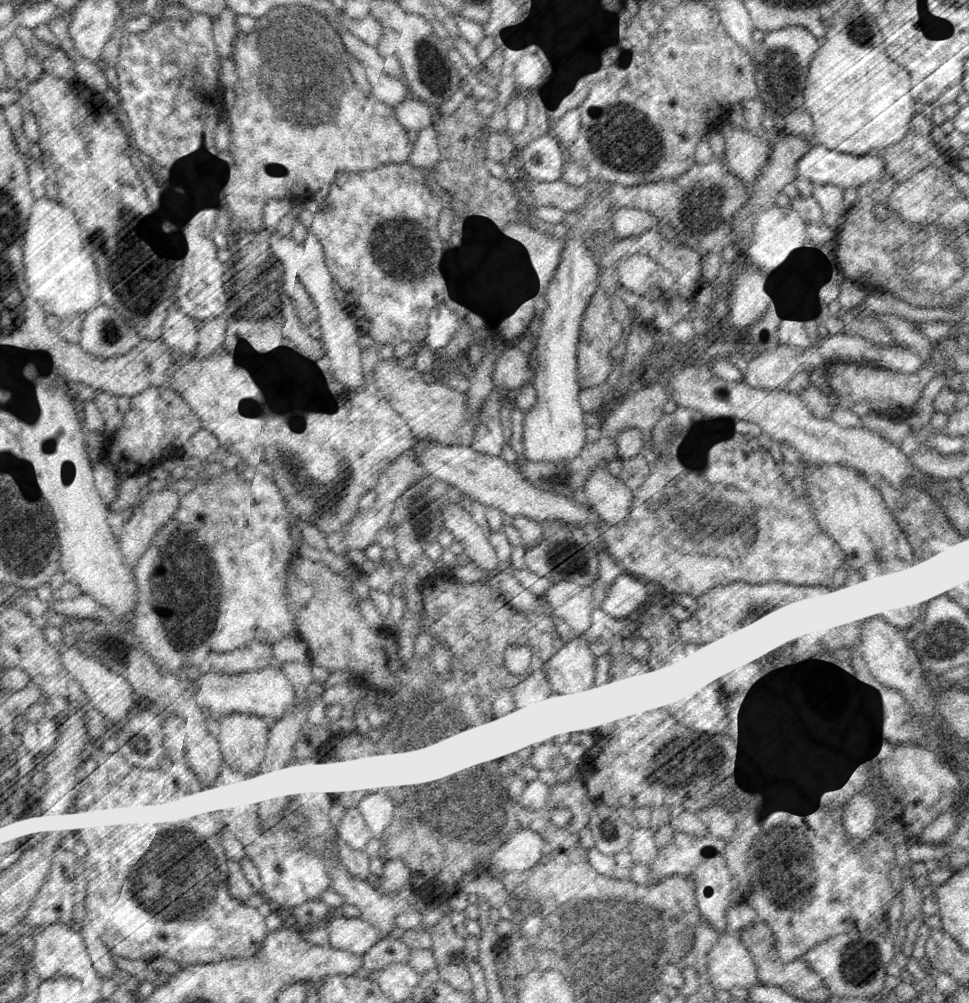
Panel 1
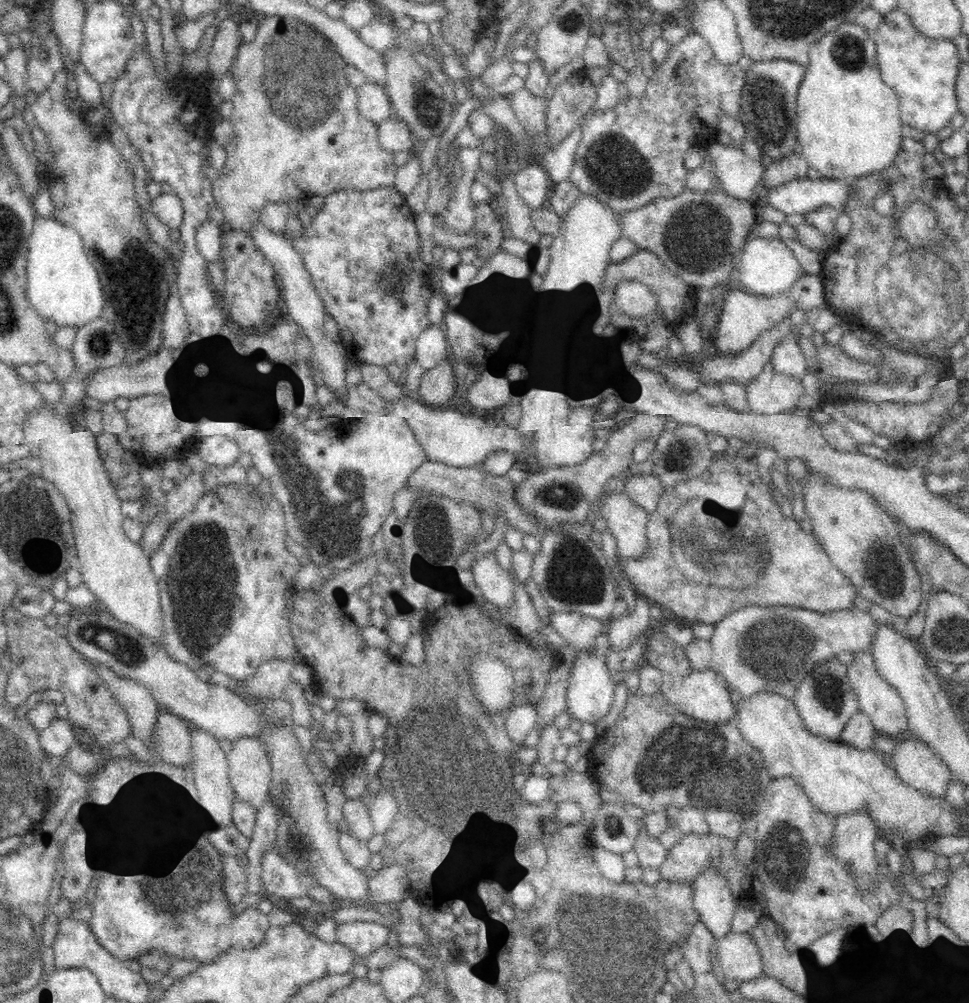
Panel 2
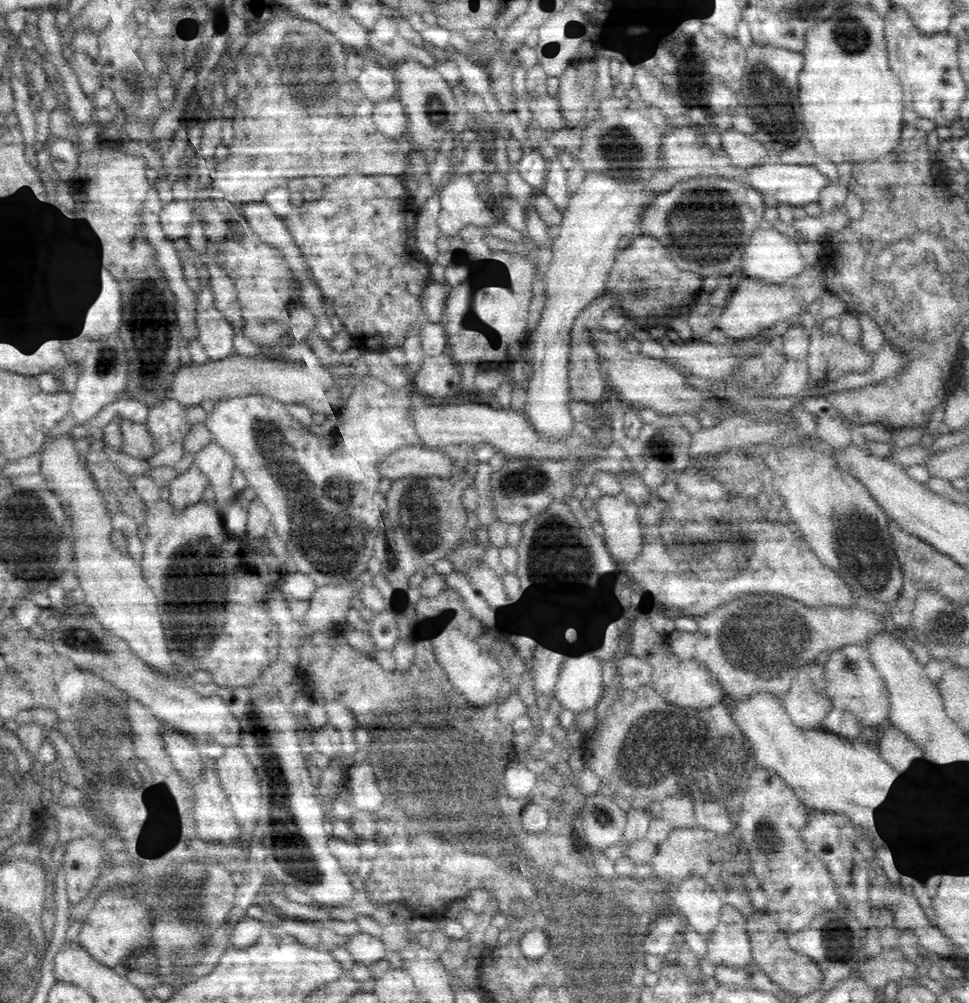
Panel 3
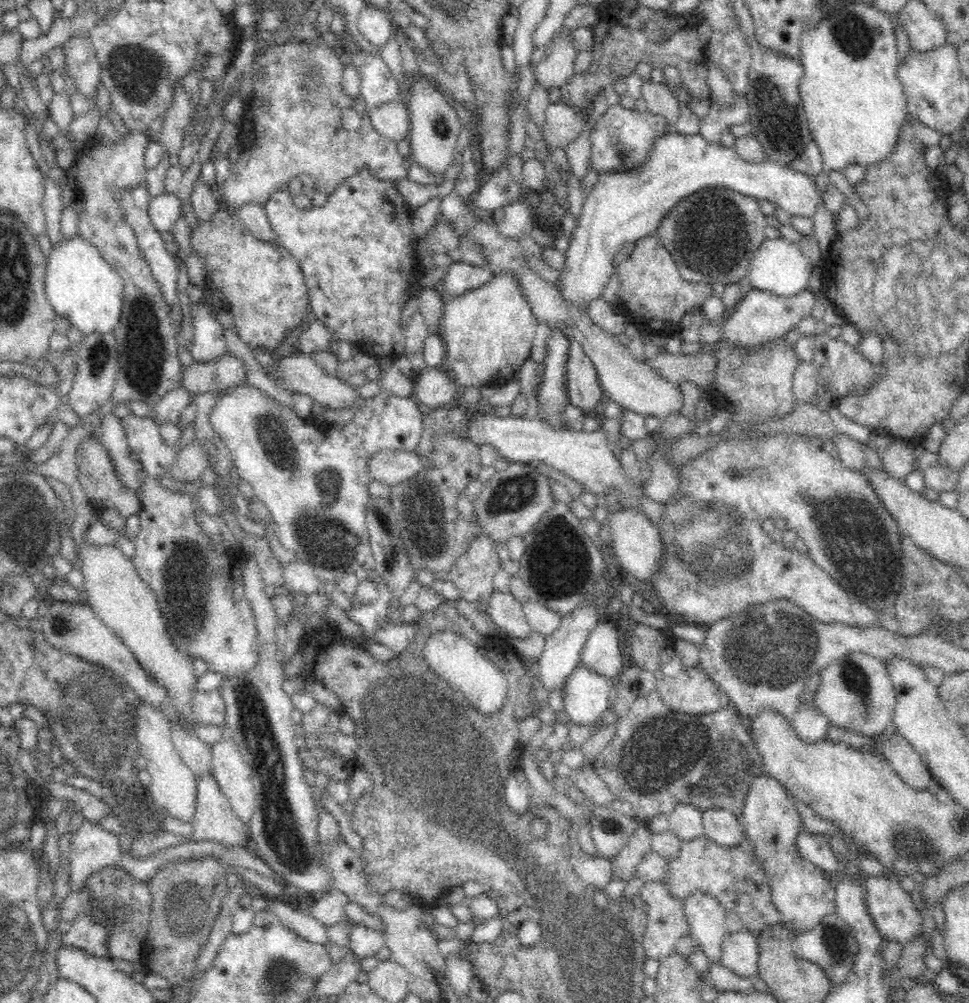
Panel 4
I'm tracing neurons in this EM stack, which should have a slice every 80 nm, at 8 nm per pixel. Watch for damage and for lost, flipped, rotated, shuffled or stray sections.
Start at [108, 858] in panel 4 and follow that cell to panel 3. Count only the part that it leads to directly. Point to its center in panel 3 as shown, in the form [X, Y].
[82, 861]

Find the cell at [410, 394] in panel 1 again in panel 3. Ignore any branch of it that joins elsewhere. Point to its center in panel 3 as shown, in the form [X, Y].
[439, 424]

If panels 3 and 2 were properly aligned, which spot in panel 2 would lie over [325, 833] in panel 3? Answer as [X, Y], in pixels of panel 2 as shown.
[330, 822]

